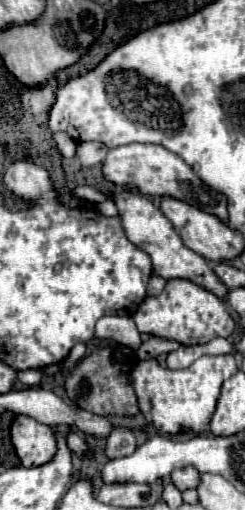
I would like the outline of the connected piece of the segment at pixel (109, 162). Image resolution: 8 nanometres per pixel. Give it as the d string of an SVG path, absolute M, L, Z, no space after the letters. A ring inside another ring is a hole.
M124 144L120 148L108 150L104 162L102 162L102 174L108 182L116 186L128 186L128 188L138 188L144 196L172 196L176 200L188 202L204 212L210 212L218 216L222 222L228 220L228 210L226 210L226 198L212 190L210 186L202 184L202 180L192 172L192 168L166 150L164 146L156 144ZM204 190L204 198L202 198Z

